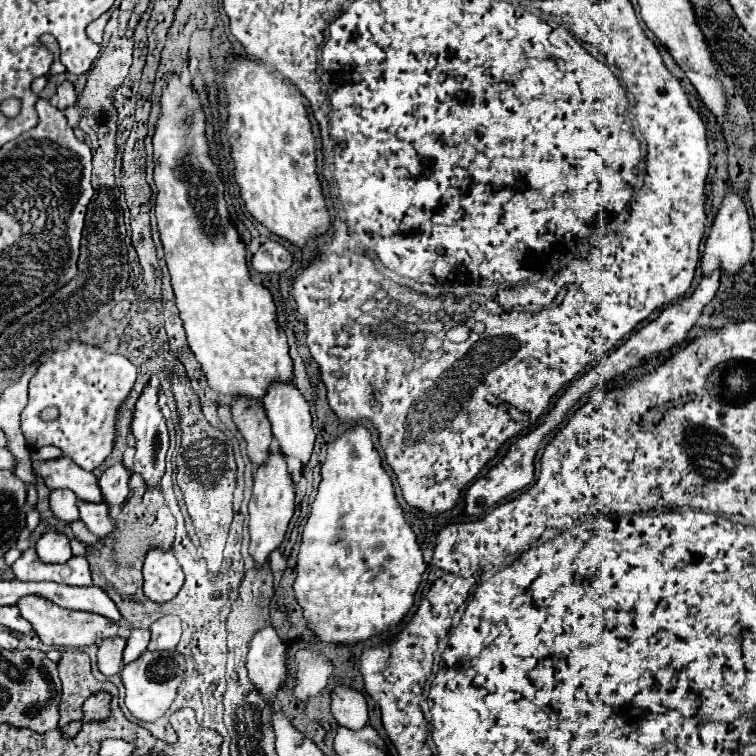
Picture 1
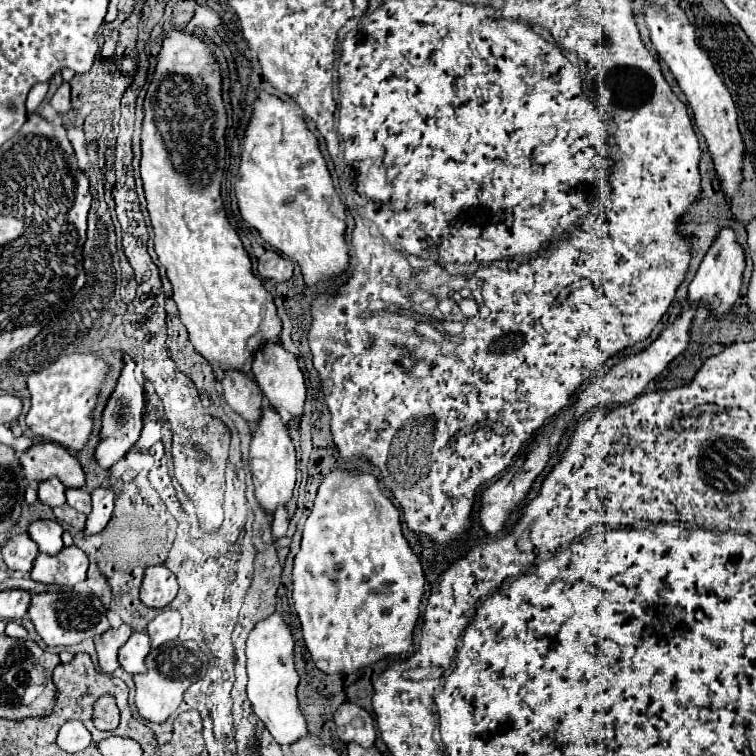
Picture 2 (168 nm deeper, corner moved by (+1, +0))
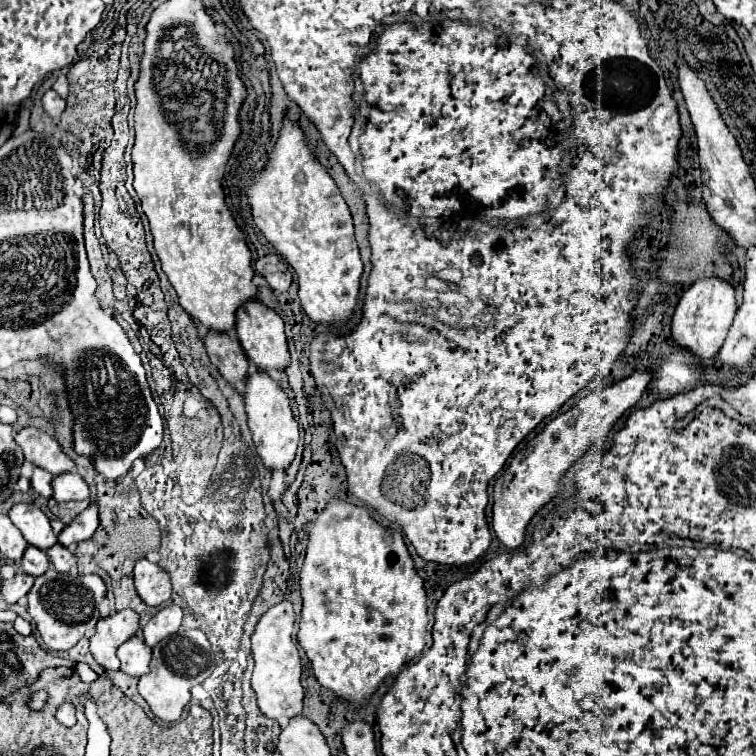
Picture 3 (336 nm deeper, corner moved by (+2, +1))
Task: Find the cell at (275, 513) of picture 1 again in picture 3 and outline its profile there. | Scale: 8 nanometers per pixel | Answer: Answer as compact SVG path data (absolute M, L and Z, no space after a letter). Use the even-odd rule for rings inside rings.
M252 370L246 380L244 402L246 402L248 428L252 432L252 442L256 446L258 456L262 458L262 464L268 470L274 470L274 468L286 470L292 464L296 456L296 448L298 448L298 424L290 410L288 396L280 388L280 384L276 384L268 374Z

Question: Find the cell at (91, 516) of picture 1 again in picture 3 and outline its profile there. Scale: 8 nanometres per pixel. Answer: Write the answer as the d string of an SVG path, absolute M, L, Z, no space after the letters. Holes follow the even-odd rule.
M66 472L66 474L56 476L52 486L54 486L54 500L58 500L58 502L90 498L88 484L76 472Z

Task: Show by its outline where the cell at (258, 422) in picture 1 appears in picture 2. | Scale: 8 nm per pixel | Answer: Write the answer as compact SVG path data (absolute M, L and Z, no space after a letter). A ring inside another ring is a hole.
M223 371L221 377L223 383L223 395L225 401L243 417L247 419L247 423L251 427L255 427L255 423L259 421L261 415L261 403L263 403L263 395L259 385L255 383L253 375L243 373L243 371Z

